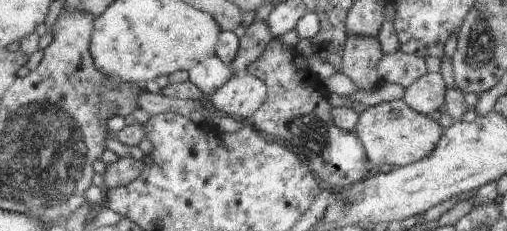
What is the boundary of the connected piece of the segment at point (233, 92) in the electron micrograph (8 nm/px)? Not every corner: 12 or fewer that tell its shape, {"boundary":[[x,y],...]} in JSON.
{"boundary":[[233,77],[209,99],[220,114],[250,122],[265,105],[264,81]]}

